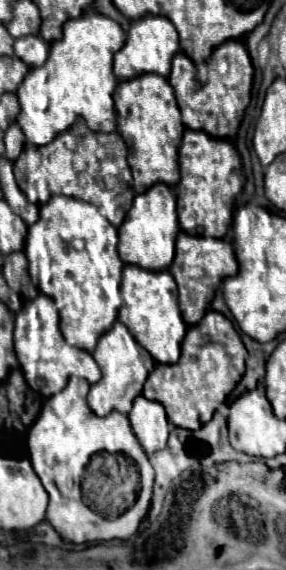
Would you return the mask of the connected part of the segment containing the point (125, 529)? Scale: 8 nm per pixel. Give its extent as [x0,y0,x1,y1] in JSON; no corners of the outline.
[27,377,155,543]

